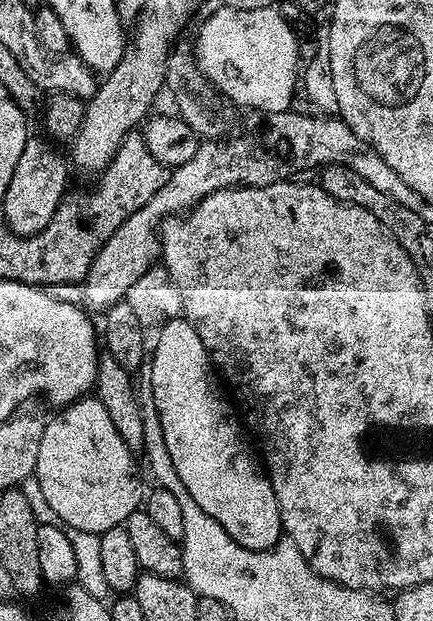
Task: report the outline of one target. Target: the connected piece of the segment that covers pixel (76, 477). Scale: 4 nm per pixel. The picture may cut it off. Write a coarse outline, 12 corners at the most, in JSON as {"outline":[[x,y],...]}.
{"outline":[[95,397],[43,429],[35,476],[66,528],[143,503],[134,452]]}

